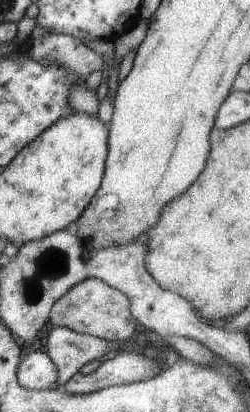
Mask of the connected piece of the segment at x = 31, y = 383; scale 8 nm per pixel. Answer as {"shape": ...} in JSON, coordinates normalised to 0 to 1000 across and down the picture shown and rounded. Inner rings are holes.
{"shape":[[[156,842],[80,874],[68,917],[76,932],[116,947],[244,942],[220,881]]]}

